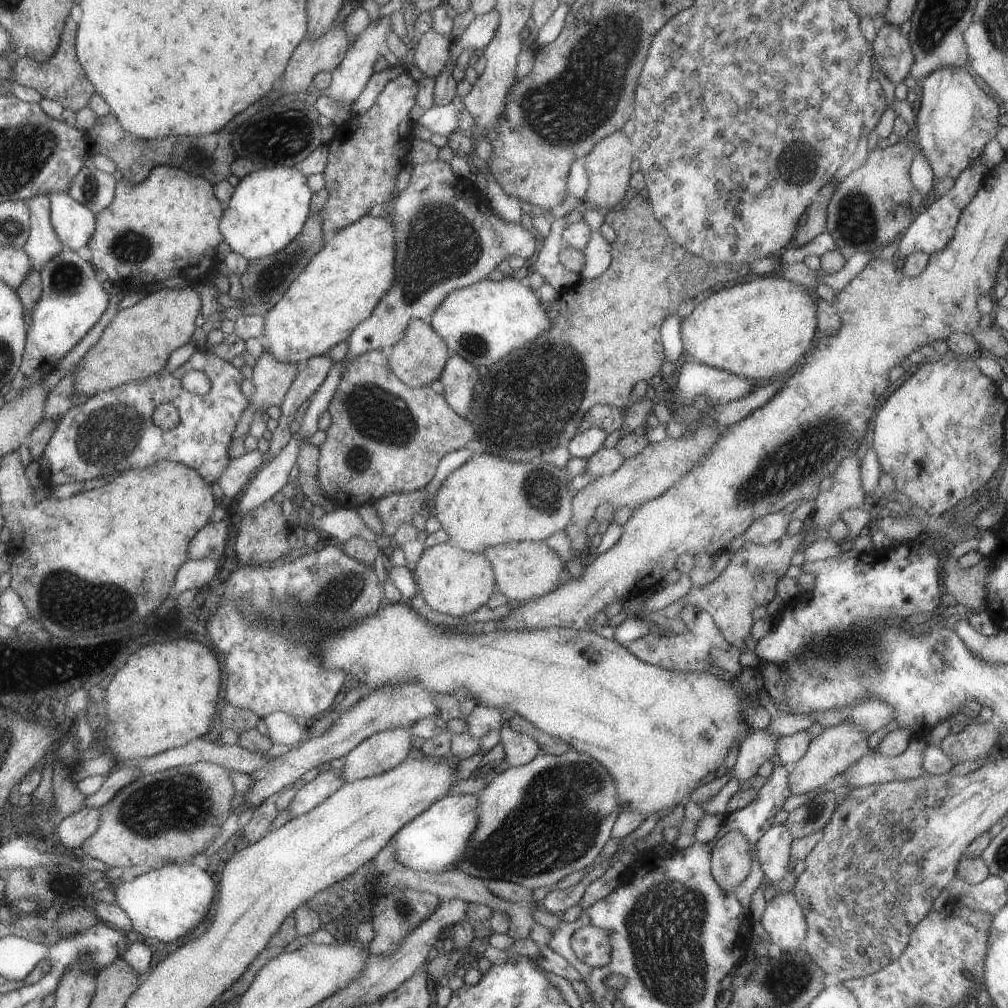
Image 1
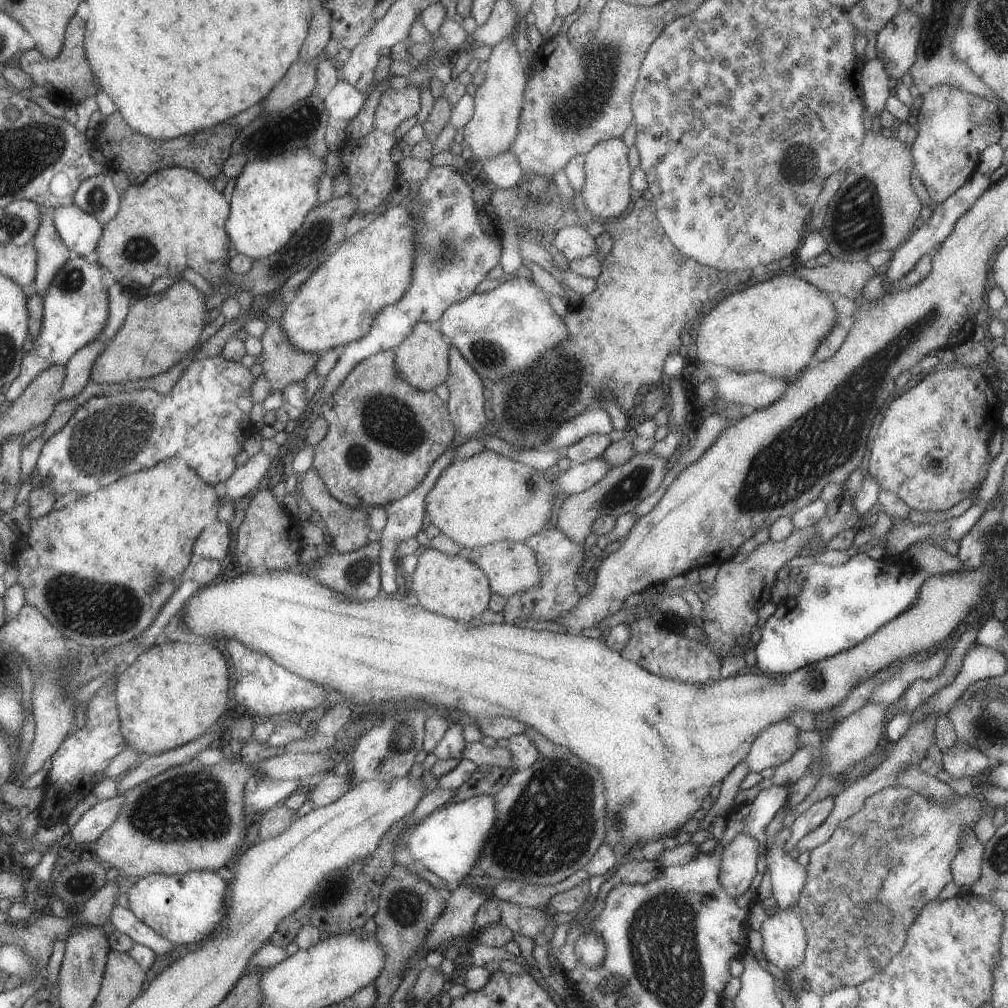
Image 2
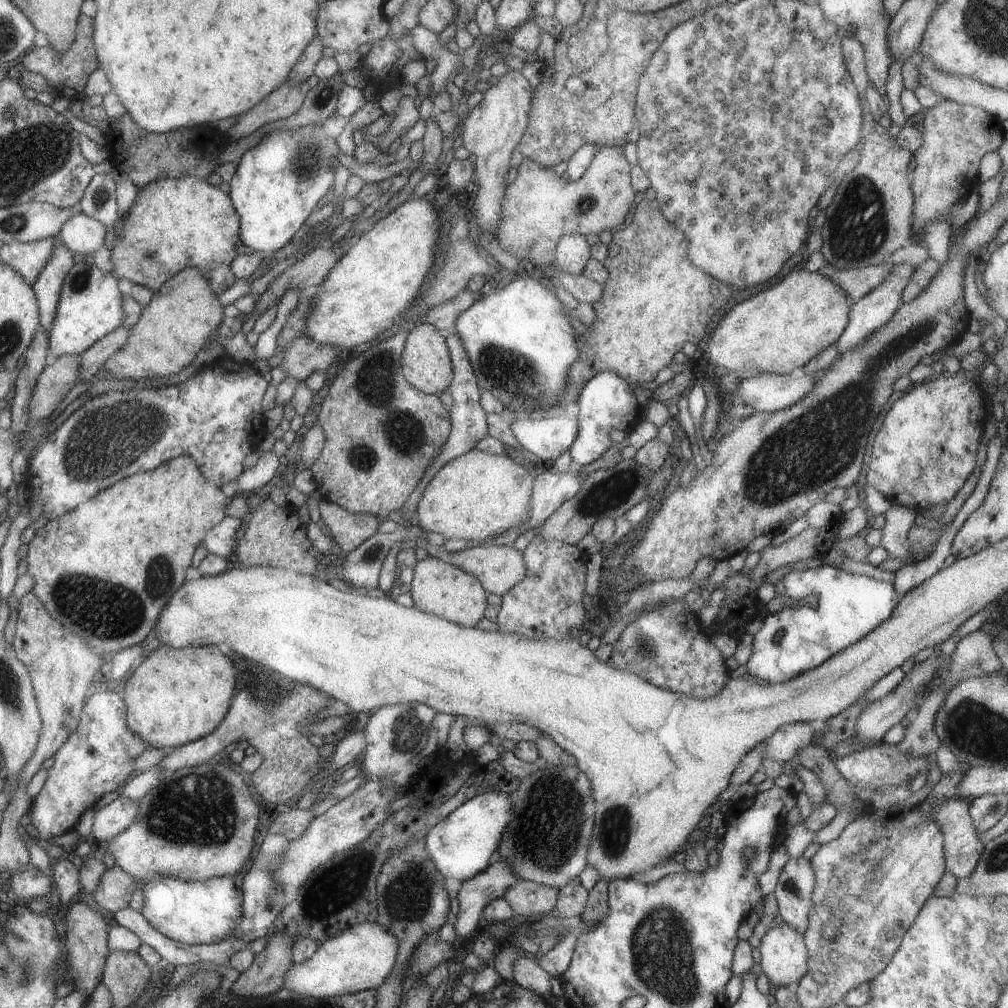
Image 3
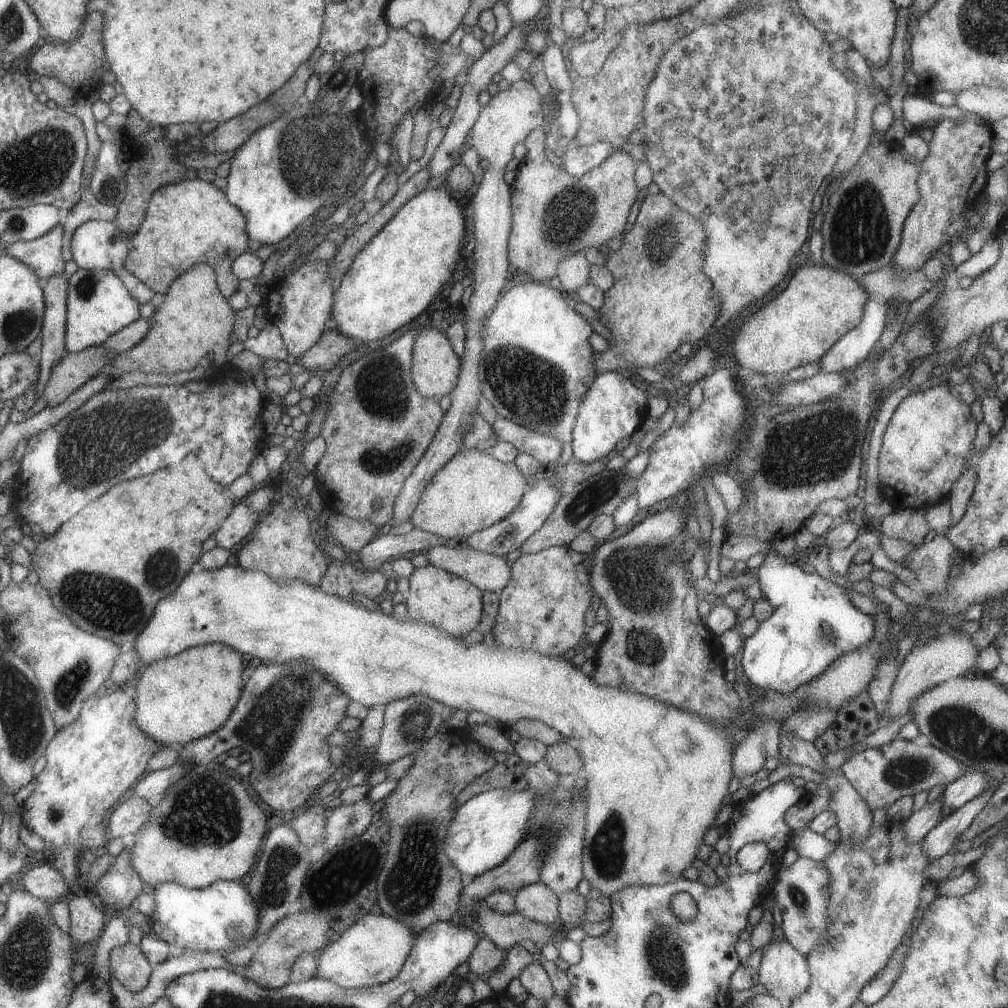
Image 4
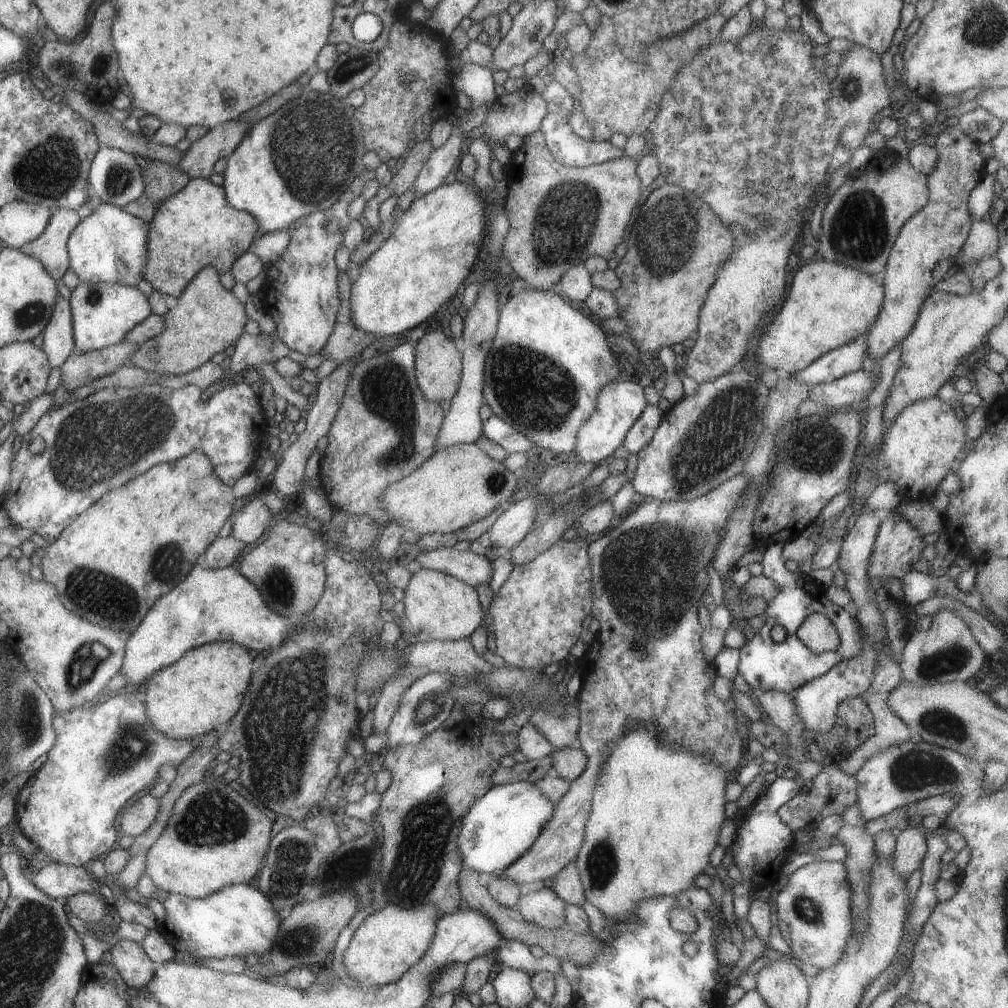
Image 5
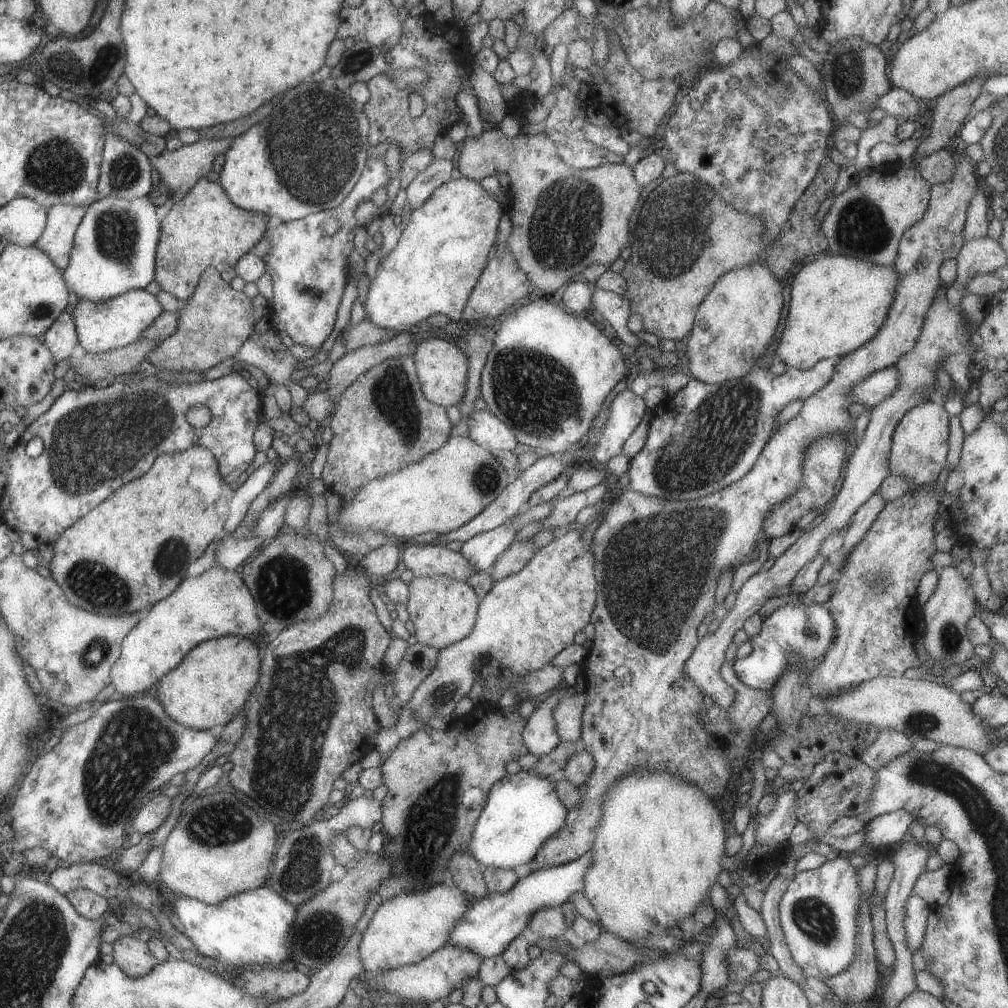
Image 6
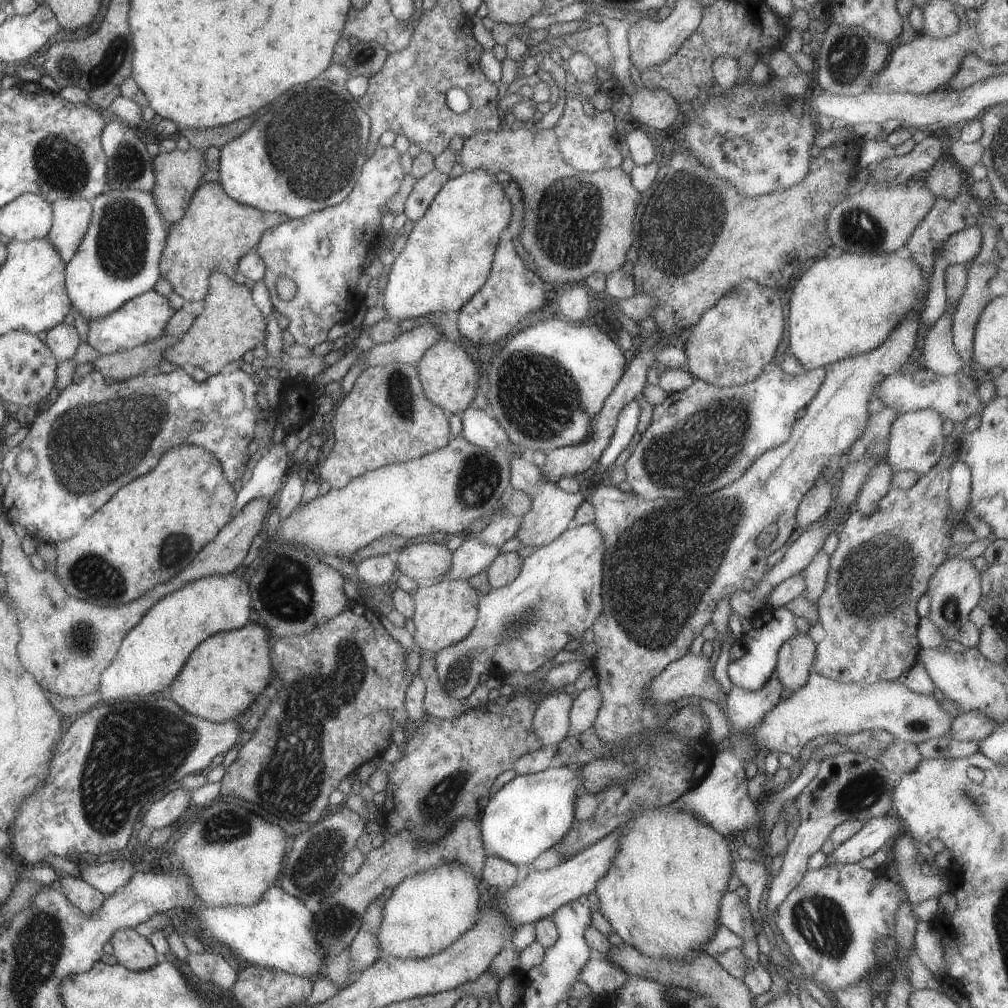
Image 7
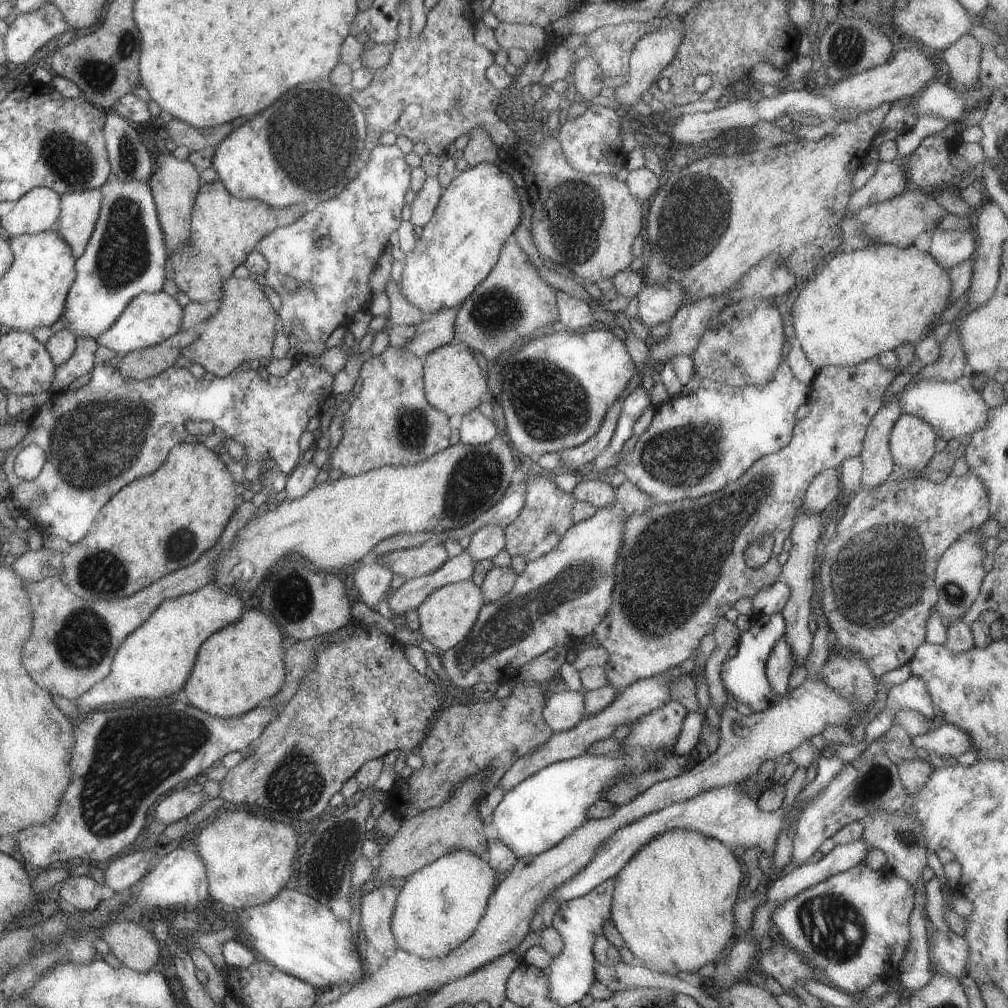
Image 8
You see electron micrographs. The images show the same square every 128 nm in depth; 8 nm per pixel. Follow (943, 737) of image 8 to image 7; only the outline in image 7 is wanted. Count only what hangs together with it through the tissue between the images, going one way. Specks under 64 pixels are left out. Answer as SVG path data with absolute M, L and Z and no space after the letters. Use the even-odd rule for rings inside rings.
M973 710L973 712L954 715L949 734L945 738L959 740L959 742L978 742L987 737L993 729L993 720Z

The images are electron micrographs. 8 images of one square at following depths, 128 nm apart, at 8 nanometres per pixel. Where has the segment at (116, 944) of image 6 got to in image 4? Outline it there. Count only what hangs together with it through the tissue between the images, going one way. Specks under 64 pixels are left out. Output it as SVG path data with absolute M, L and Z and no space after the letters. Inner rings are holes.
M127 942L111 948L109 962L109 973L129 992L136 993L147 986L151 965L135 944Z

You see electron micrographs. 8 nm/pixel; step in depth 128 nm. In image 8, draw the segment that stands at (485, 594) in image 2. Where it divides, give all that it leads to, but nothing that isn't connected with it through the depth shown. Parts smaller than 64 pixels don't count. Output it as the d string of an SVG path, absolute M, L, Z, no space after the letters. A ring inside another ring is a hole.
M472 579L449 583L439 587L417 606L419 632L440 654L442 651L449 650L456 644L463 642L465 636L467 636L467 633L475 624L475 619L483 604L482 590L473 584Z

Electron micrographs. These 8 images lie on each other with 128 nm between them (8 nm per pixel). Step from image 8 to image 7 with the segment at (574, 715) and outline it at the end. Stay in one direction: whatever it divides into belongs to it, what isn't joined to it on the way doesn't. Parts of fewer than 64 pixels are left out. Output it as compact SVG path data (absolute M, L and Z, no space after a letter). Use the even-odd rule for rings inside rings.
M560 689L545 696L533 714L533 732L543 748L561 742L569 736L569 710L574 695Z

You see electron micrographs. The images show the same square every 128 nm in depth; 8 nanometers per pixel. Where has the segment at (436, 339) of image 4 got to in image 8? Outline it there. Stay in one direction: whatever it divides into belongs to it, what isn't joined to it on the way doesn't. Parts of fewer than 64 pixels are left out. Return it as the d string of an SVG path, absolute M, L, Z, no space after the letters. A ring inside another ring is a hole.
M451 342L449 344L440 346L439 348L433 349L425 355L425 360L422 362L422 376L423 386L427 402L435 410L443 412L447 418L455 416L463 416L467 412L471 412L474 408L479 406L479 396L486 390L485 382L486 377L484 373L481 373L479 364L477 364L475 358L472 355L472 351L465 346L465 344Z

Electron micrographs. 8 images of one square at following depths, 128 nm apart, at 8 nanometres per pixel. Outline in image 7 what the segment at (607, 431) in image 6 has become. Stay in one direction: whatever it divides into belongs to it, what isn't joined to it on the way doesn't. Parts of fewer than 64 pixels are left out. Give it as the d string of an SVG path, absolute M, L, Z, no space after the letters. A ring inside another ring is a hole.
M635 399L631 400L631 402L628 402L621 408L621 412L619 412L619 416L617 416L613 434L611 435L611 440L609 440L607 448L603 450L603 454L601 454L598 460L602 469L609 466L609 464L613 464L621 450L631 442L631 438L633 438L633 434L635 434L635 426L637 426L638 416L639 405Z

